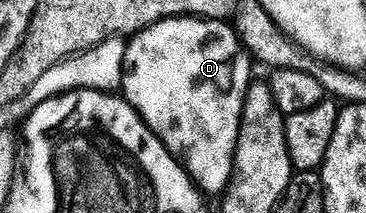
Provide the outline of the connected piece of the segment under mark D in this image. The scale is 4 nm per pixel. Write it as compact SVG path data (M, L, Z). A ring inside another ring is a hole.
M170 18L141 31L140 34L134 35L127 42L127 55L123 61L122 97L142 116L143 123L166 144L168 152L175 158L182 159L187 173L191 175L192 182L199 187L204 195L222 195L227 187L231 185L231 173L235 170L235 149L237 148L237 136L239 135L239 125L243 115L243 105L245 104L247 89L253 81L251 64L253 65L251 54L244 49L234 25L228 24L226 21L209 22L205 18Z

